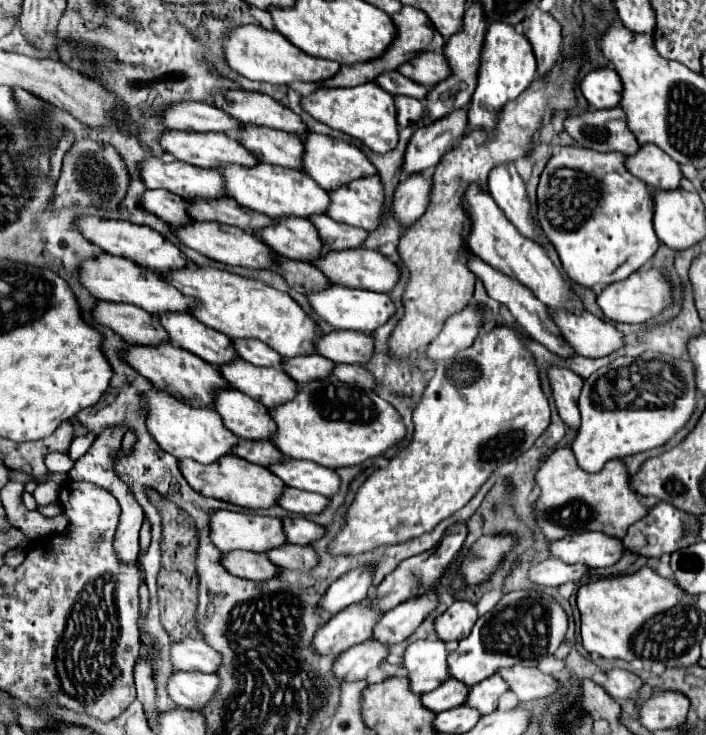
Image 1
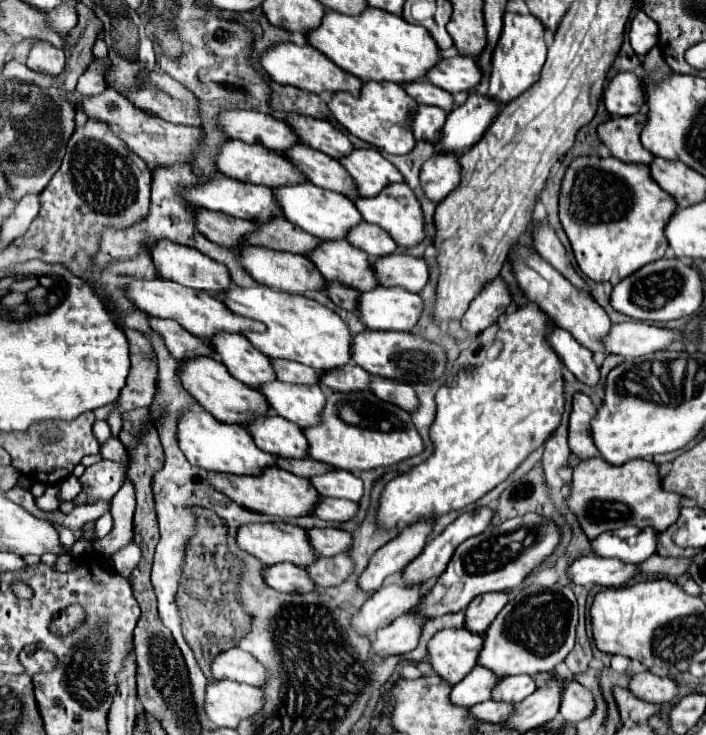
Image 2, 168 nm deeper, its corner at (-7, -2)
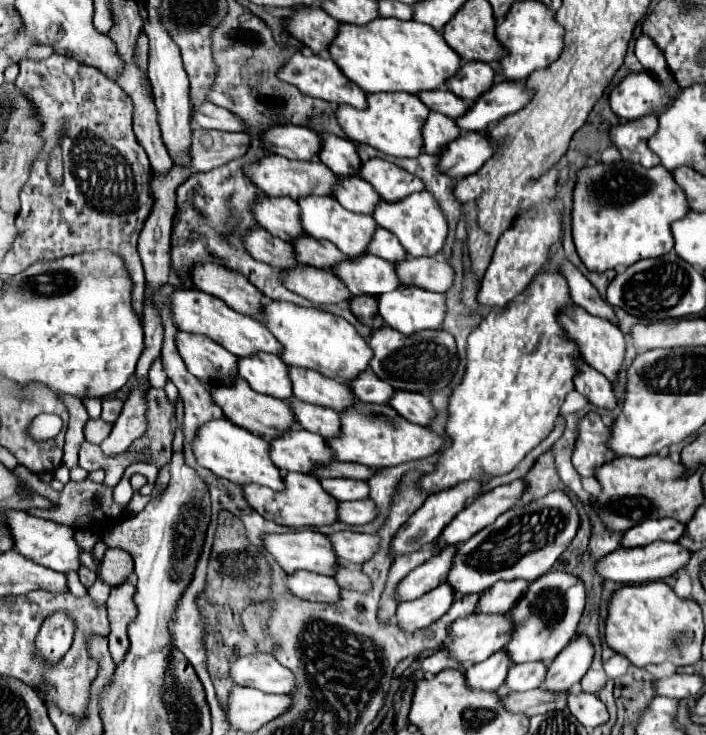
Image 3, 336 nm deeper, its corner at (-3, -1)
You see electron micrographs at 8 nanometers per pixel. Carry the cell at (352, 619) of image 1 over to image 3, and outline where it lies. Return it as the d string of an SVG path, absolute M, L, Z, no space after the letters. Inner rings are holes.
M450 544L444 546L440 552L436 552L430 560L426 560L424 564L420 564L418 568L414 568L400 584L398 584L398 602L402 600L414 600L420 598L424 592L440 586L440 582L444 582L448 578L448 572L452 568L454 562L454 554L456 554L458 546Z

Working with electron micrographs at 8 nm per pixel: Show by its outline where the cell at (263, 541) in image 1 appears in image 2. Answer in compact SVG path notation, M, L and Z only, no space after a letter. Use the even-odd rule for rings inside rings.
M276 521L276 523L248 523L242 525L236 533L236 545L254 555L256 559L260 559L264 565L276 565L276 563L294 563L298 567L306 567L310 561L316 559L316 553L312 551L308 537L306 537L306 529L292 525L292 523L284 523L284 521Z

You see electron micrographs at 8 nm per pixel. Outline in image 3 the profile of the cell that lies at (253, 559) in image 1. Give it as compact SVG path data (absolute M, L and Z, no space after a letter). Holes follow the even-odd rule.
M300 570L288 576L288 586L298 598L308 600L308 602L334 604L340 598L340 586L336 584L336 580L322 574Z

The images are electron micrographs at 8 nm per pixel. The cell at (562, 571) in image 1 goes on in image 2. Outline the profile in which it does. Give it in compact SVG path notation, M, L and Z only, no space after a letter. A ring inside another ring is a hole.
M594 555L578 557L568 567L568 579L582 587L620 587L634 577L636 565L626 565L614 559L596 559Z

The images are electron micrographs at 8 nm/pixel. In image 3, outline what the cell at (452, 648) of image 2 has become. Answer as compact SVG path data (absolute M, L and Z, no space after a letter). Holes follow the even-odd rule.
M480 614L458 618L450 628L452 642L448 652L468 664L486 660L490 654L506 648L514 634L512 614Z

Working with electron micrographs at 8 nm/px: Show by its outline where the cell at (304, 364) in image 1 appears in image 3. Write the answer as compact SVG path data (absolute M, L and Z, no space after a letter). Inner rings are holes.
M364 372L356 380L352 380L350 386L352 386L352 392L362 402L372 402L372 404L388 404L394 394L394 388L388 382L376 378L376 374L372 372Z

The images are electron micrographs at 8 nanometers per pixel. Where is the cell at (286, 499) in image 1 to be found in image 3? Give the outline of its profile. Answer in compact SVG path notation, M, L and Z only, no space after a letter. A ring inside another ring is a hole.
M358 500L358 502L340 502L338 506L338 520L350 526L354 524L368 524L376 518L378 508L372 500Z

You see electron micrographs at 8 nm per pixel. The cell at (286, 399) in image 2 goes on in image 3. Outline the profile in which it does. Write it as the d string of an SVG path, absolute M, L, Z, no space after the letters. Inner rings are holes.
M294 396L288 402L296 412L296 422L304 430L320 434L326 440L336 438L340 434L340 416L334 410L322 408L322 406L312 406L306 402L298 402Z

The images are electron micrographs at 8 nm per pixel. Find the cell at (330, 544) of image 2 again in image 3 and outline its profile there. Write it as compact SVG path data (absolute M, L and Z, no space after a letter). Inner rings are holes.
M336 532L330 536L334 550L340 560L352 564L368 562L380 544L380 536L376 534L356 534L356 532Z

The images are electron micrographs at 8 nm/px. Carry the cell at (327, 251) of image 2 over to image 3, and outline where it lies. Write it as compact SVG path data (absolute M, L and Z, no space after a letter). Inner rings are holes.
M364 254L364 258L348 258L340 262L334 268L334 272L354 296L356 294L380 296L400 286L394 264L384 258L376 258L374 254Z

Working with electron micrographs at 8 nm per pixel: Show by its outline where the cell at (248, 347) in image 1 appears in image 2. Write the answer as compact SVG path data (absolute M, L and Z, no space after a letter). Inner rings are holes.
M270 359L276 371L276 379L288 383L318 383L320 373L308 365L300 365L288 359Z

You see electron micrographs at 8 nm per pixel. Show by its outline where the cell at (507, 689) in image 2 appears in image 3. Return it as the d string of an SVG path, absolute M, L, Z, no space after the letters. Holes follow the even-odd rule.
M524 662L524 664L514 664L508 672L506 686L514 692L524 692L532 688L540 688L548 672L548 666L544 662Z

